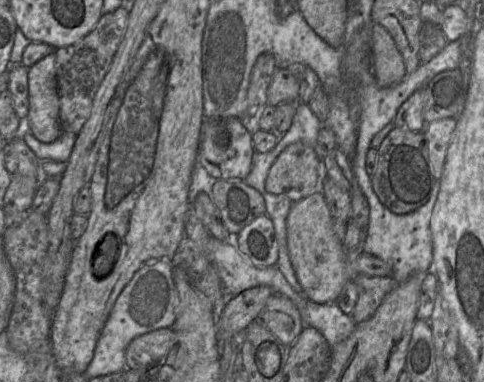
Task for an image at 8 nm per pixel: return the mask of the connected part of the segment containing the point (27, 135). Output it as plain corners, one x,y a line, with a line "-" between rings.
22,121
22,125
23,129
19,135
34,152
39,161
68,162
76,142
76,134
63,132
54,142
42,143
28,131
24,121

